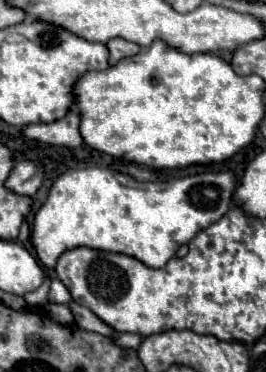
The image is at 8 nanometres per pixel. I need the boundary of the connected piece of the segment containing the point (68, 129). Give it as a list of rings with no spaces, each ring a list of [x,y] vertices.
[[[70,110],[62,120],[50,124],[30,124],[22,128],[22,132],[30,140],[40,140],[50,146],[68,146],[80,148],[84,144],[80,136],[80,114],[78,110]]]

